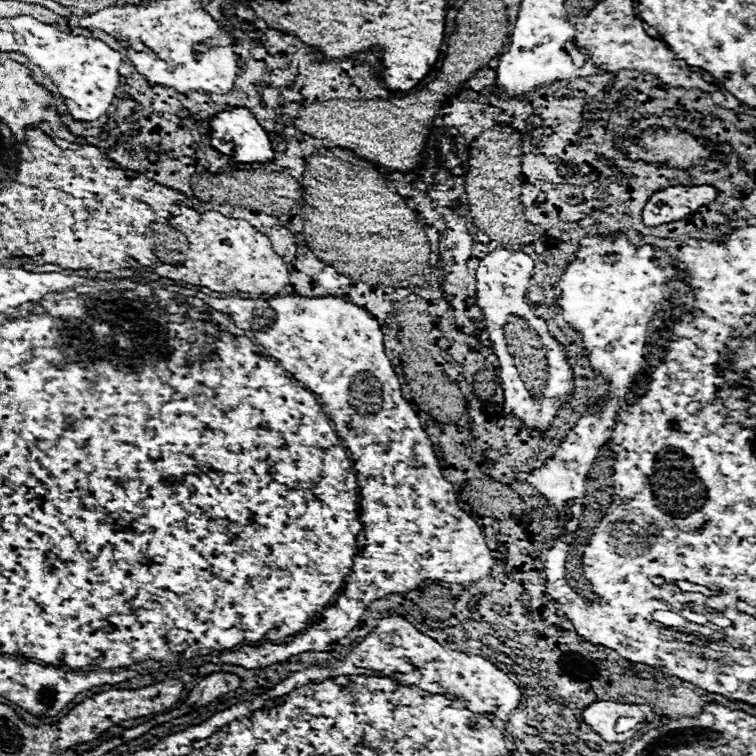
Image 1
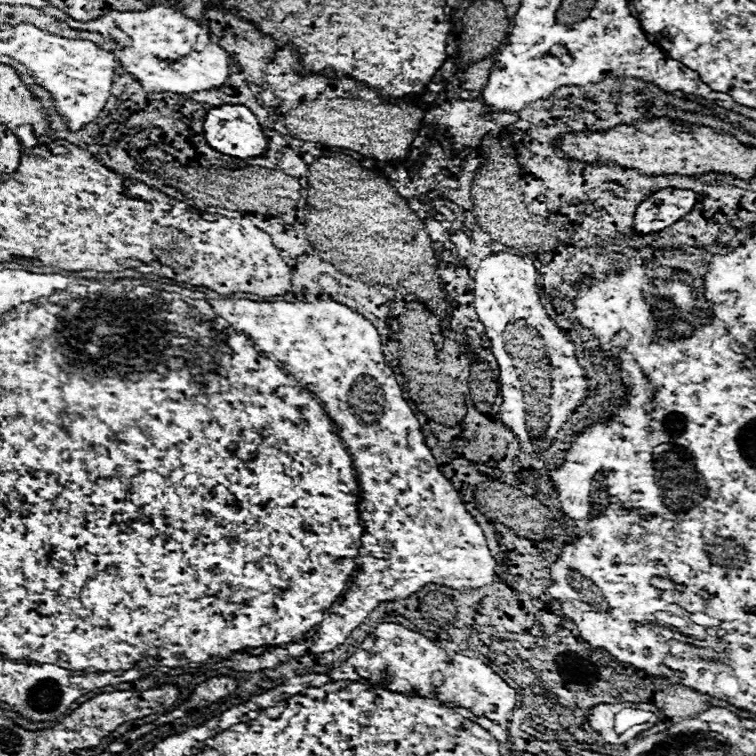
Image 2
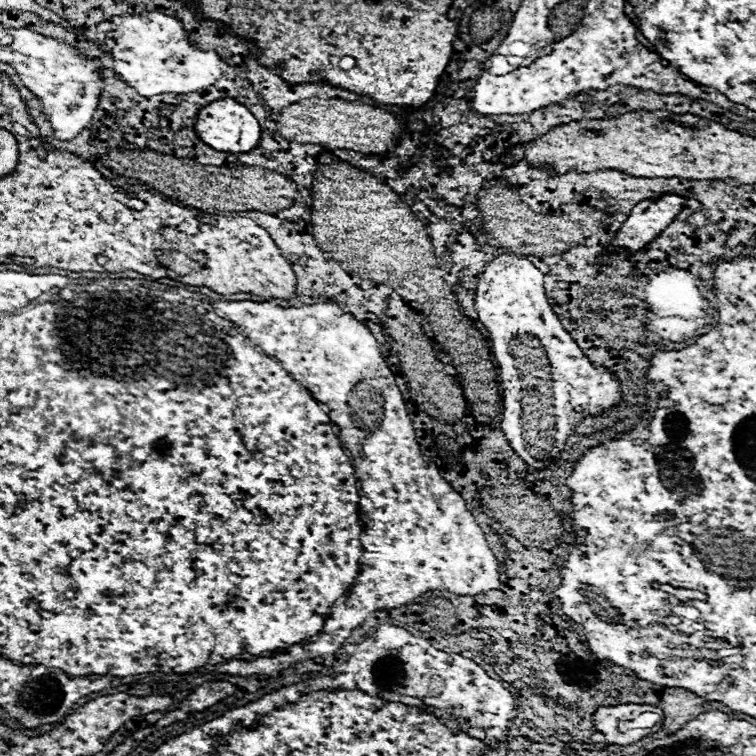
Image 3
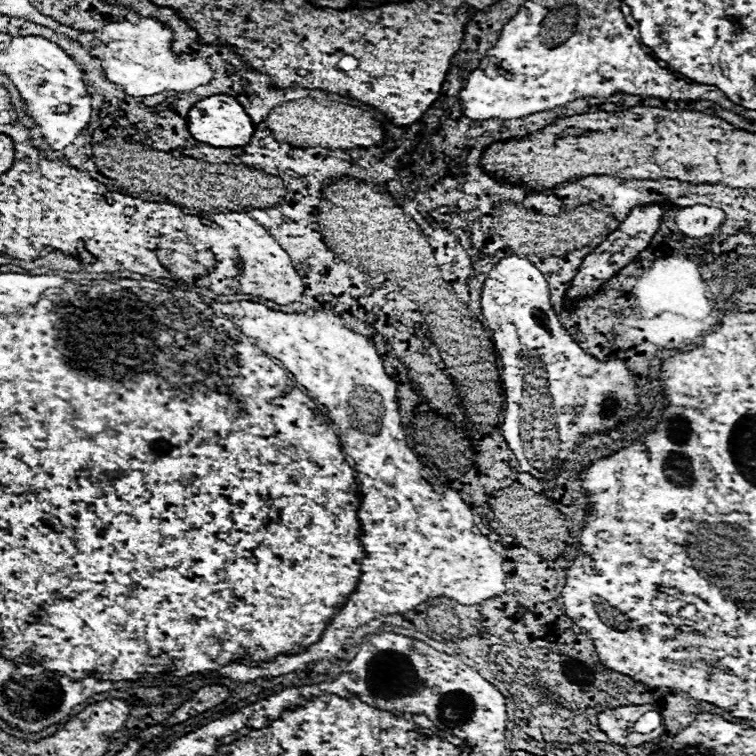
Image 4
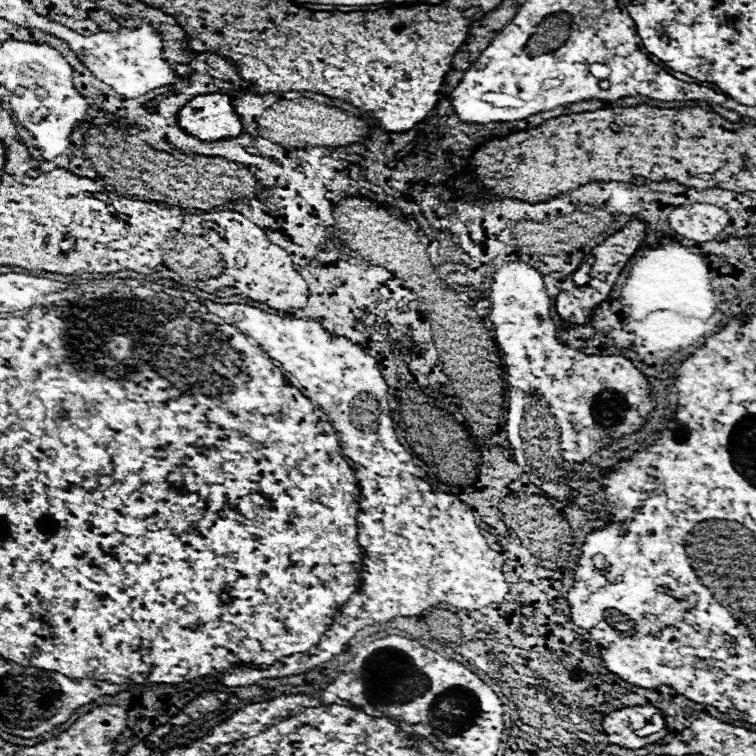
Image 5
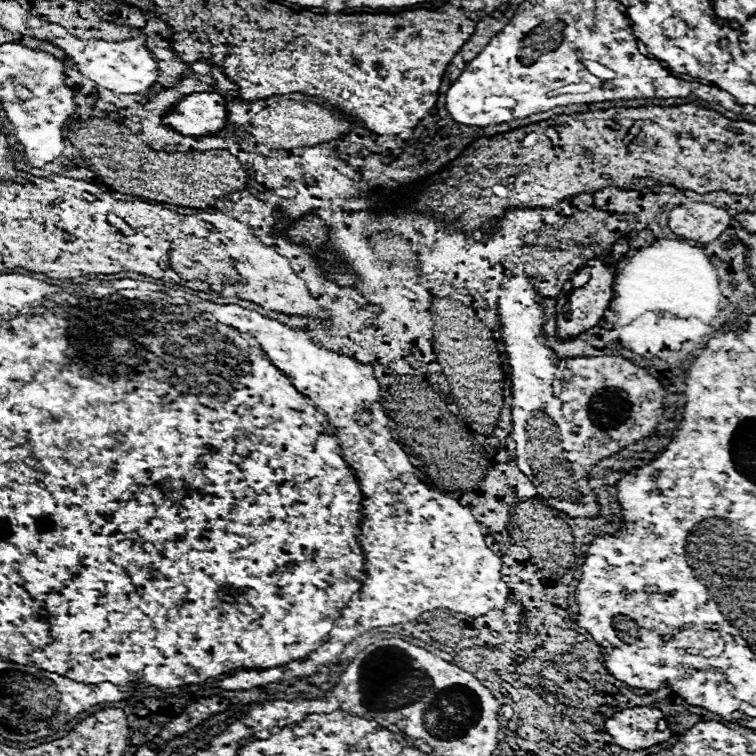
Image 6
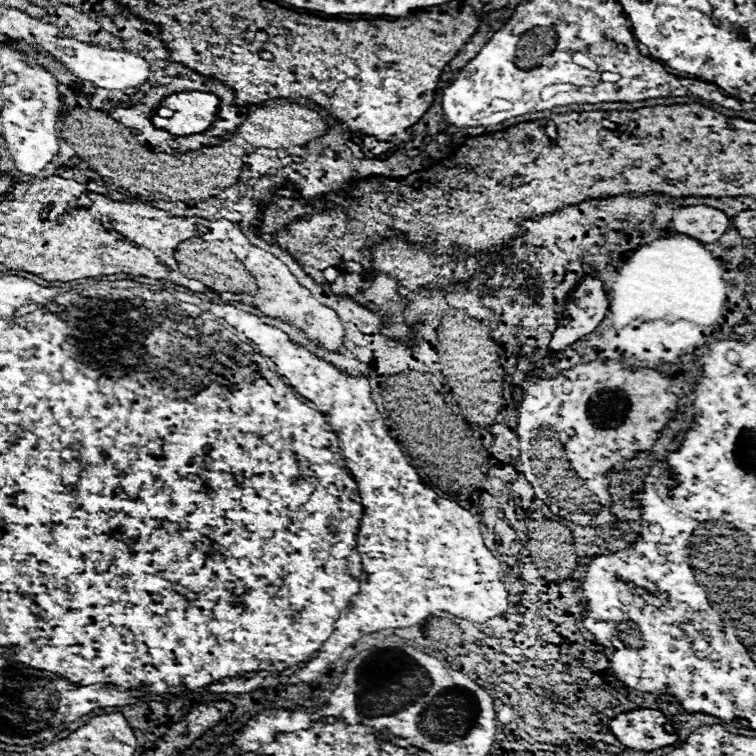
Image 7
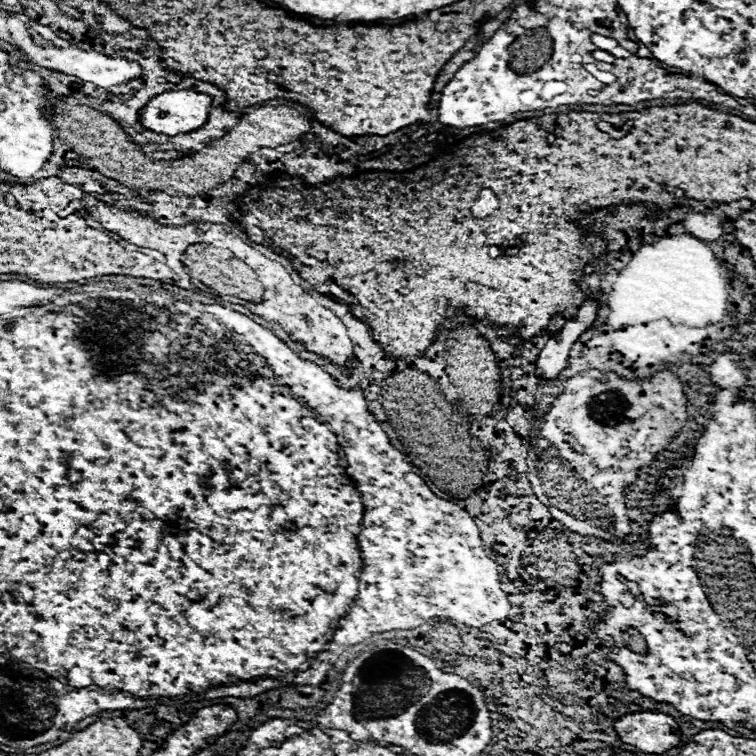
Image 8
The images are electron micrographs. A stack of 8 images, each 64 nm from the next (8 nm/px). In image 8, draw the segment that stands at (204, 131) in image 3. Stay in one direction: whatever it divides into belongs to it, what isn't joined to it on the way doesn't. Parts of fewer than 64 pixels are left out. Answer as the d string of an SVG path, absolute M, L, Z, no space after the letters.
M174 90L154 96L138 112L142 128L156 134L178 136L200 128L206 122L212 98L192 90Z

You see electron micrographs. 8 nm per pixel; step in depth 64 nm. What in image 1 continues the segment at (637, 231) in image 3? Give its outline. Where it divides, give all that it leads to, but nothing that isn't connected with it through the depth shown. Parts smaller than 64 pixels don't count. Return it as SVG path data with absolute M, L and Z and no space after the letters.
M670 186L660 192L654 192L644 210L642 222L644 226L662 226L668 222L682 220L690 212L700 206L712 202L716 198L716 190L712 186Z

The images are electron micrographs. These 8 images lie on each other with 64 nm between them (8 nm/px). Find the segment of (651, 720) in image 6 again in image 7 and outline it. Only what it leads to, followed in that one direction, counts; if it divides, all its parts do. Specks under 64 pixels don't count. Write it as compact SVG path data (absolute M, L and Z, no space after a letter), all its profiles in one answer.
M632 710L616 716L610 720L612 734L632 750L644 750L652 752L664 746L670 746L678 740L676 734L670 734L664 730L664 724L670 722L660 710Z

